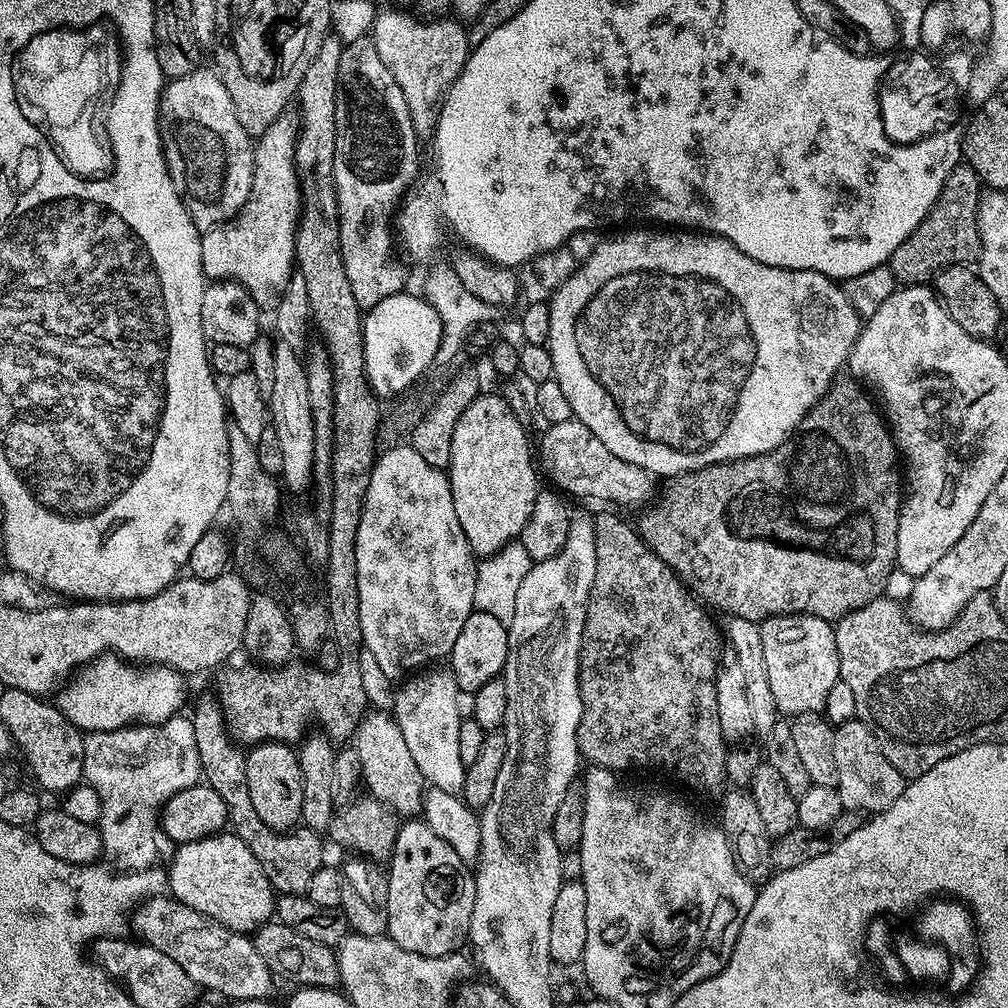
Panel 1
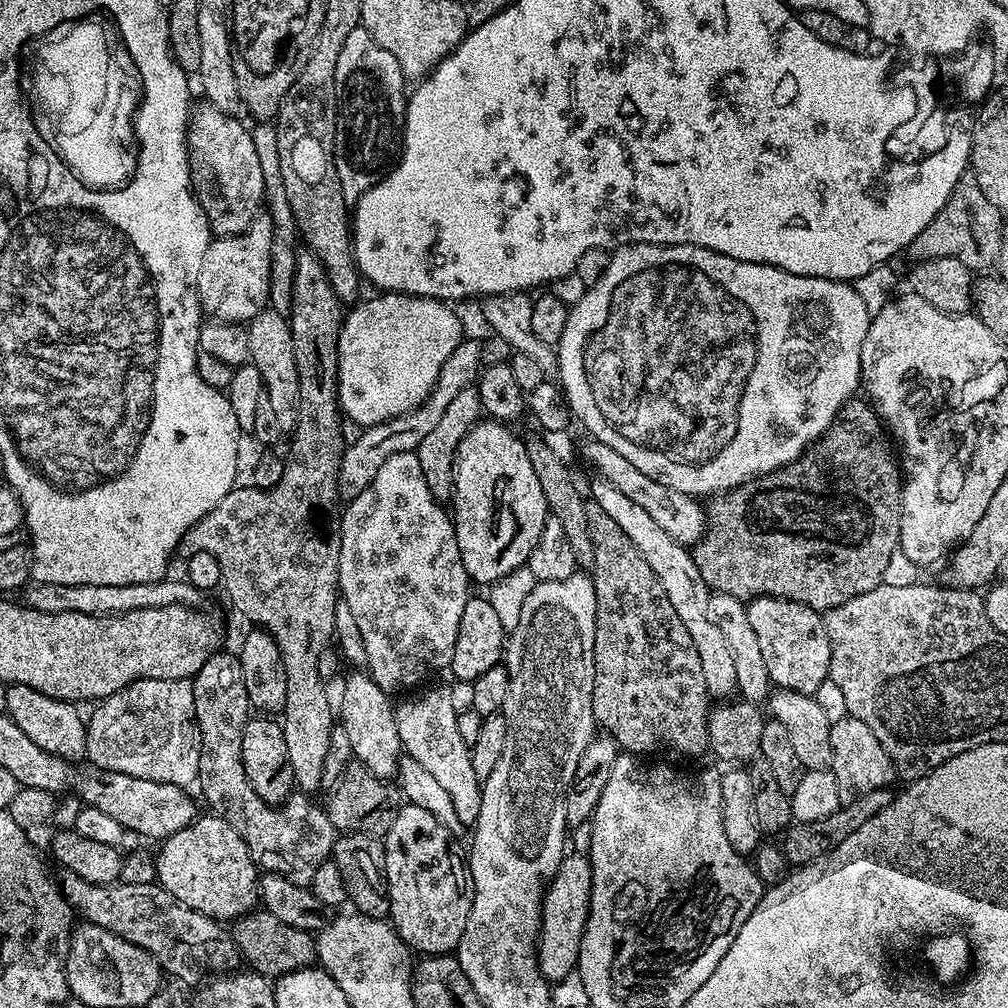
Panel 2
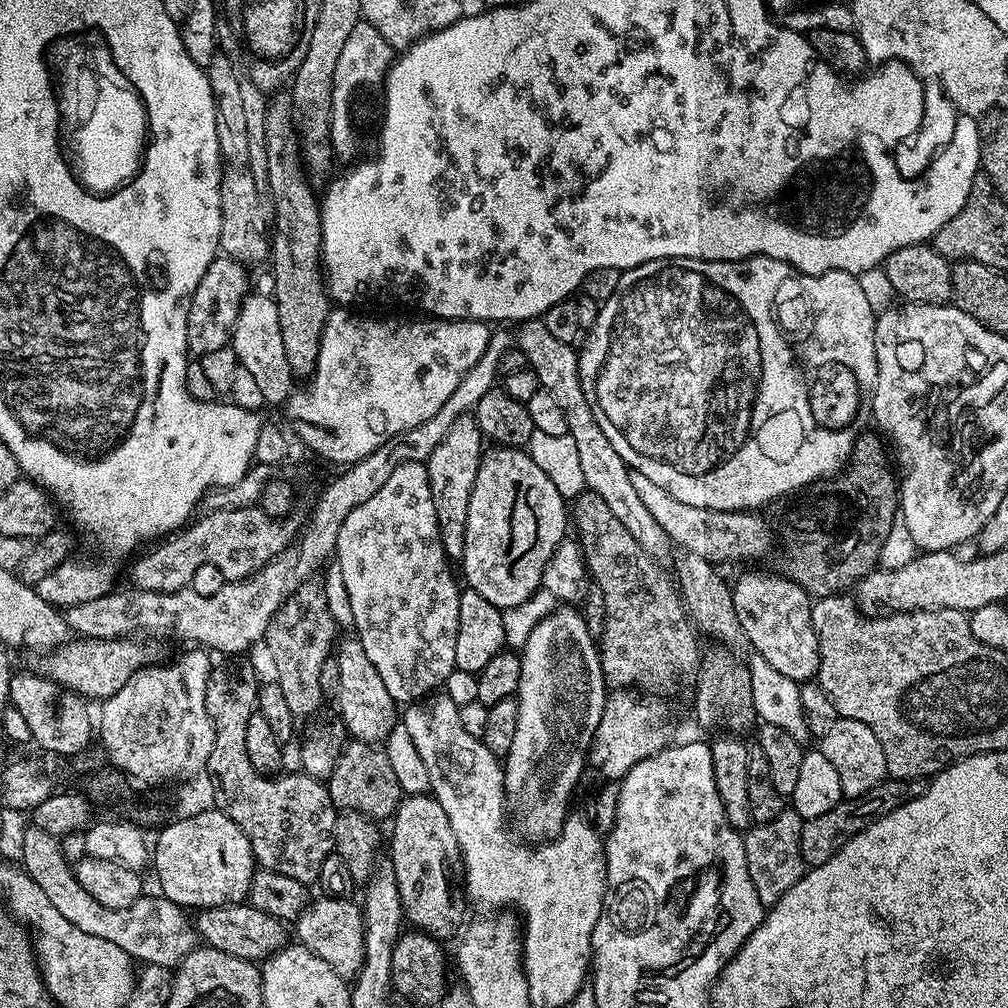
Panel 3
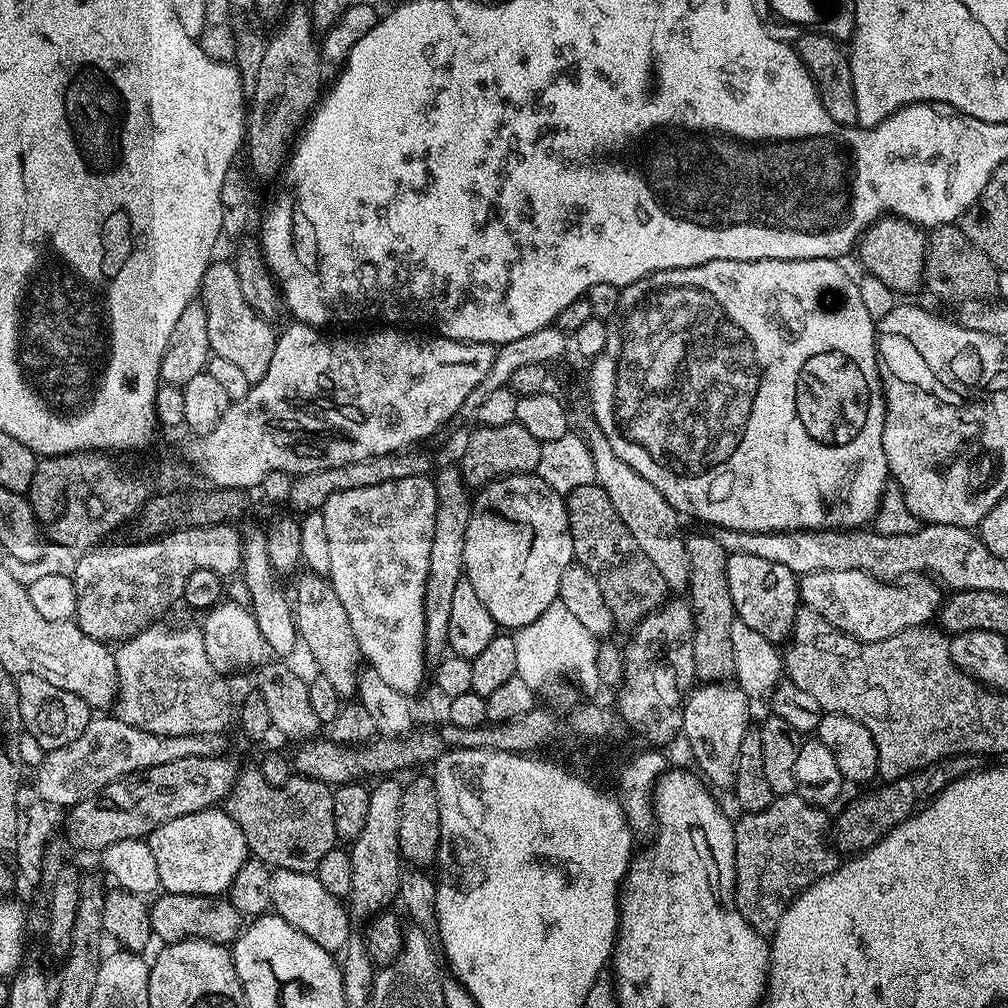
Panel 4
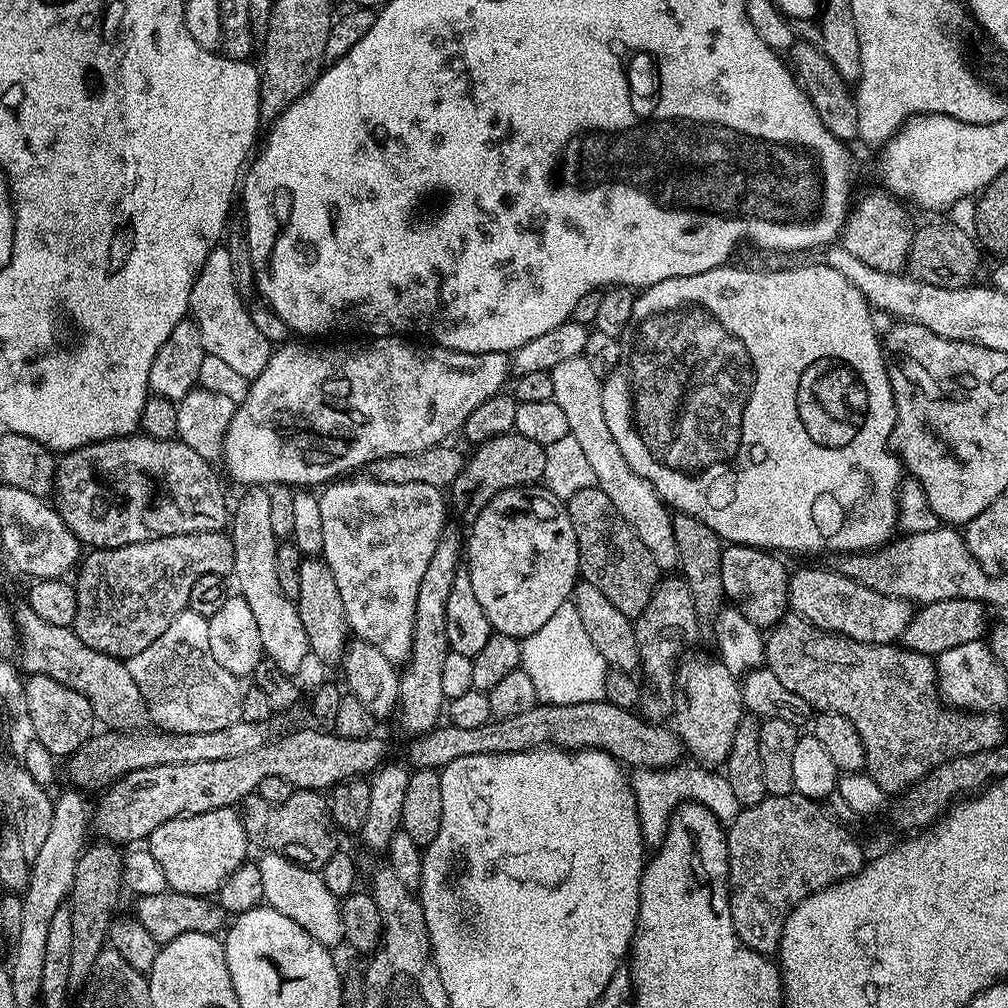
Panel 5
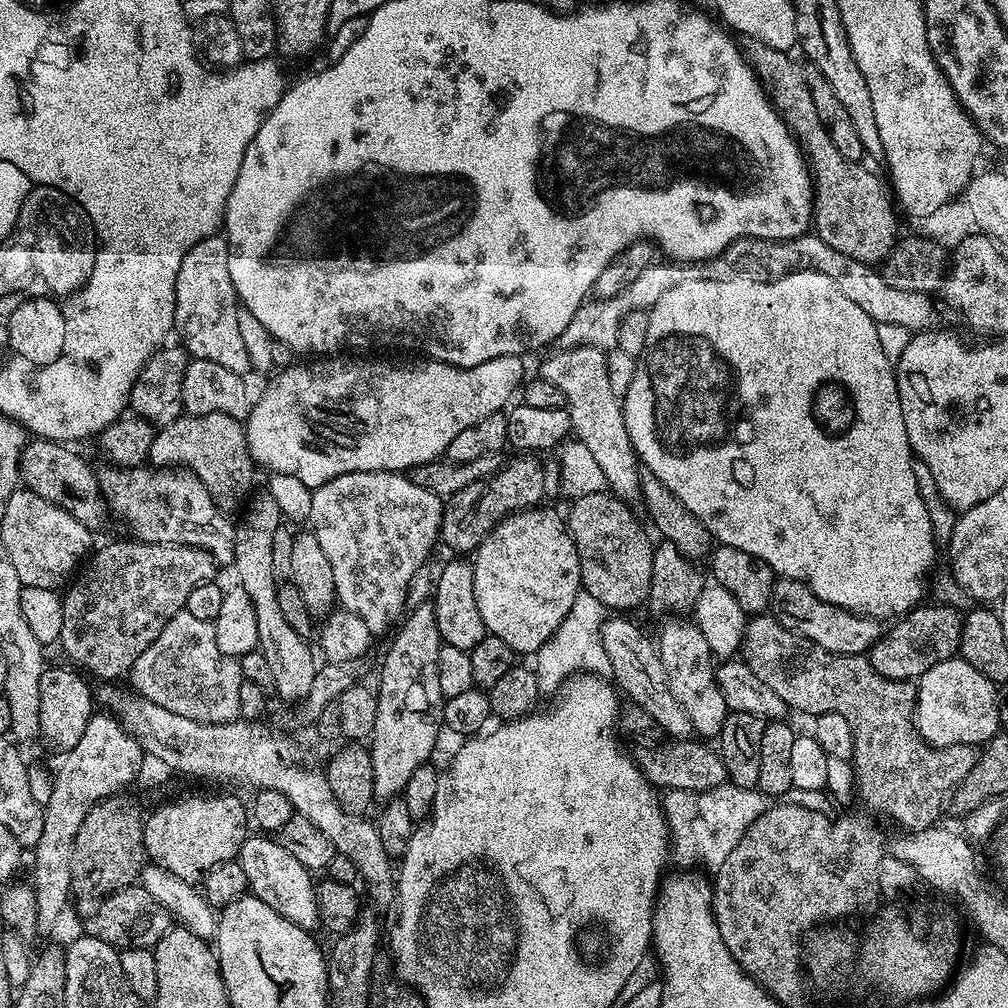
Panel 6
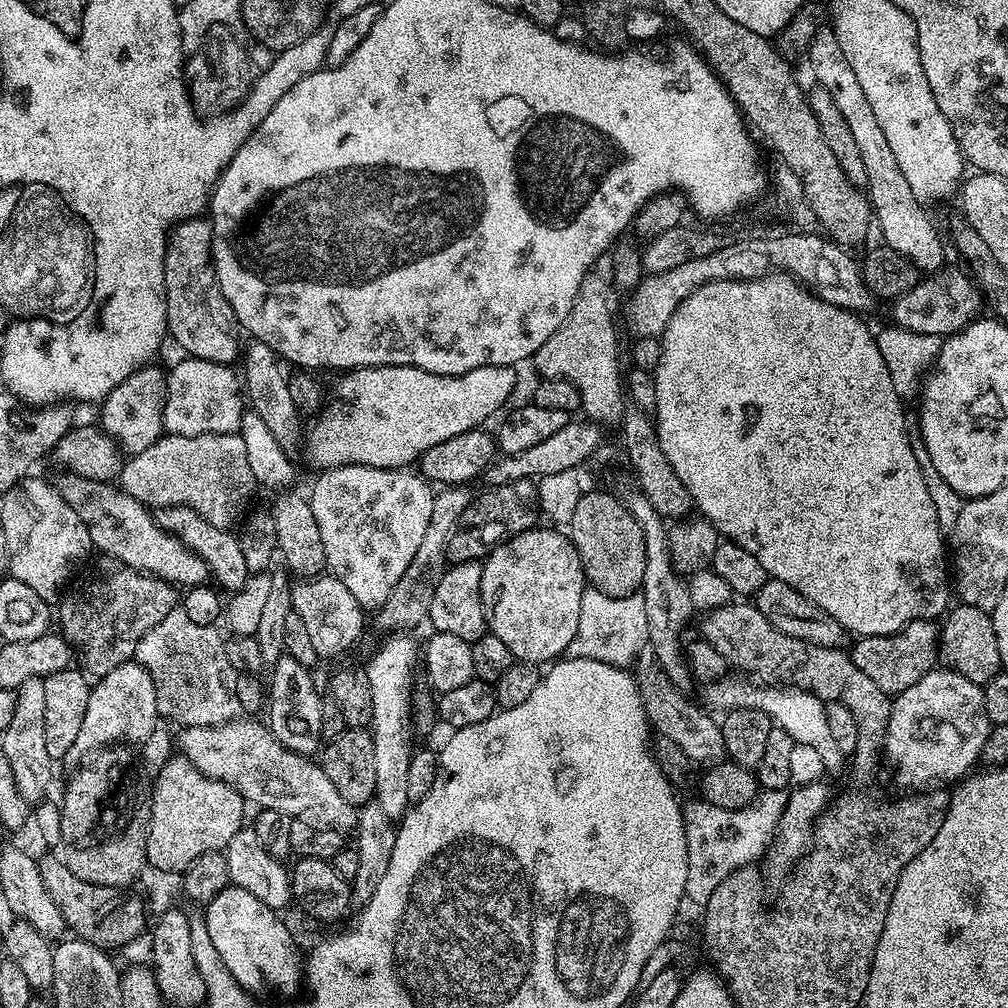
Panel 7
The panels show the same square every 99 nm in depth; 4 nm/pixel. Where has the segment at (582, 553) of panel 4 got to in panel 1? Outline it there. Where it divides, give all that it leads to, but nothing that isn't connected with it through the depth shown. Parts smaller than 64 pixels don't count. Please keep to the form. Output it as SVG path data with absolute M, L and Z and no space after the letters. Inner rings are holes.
M604 510L608 512L595 513L594 519L596 525L594 526L594 542L596 543L596 569L594 570L594 586L590 590L590 598L588 599L588 613L586 614L586 626L584 627L584 634L582 636L582 650L580 651L580 697L582 698L582 718L578 726L578 746L580 747L581 757L585 761L591 762L593 765L602 768L611 768L617 773L624 774L627 768L664 768L664 772L668 776L673 776L680 784L685 784L688 788L693 788L696 792L705 792L708 796L719 797L725 791L726 785L729 783L727 776L727 756L730 751L729 745L722 734L722 726L718 718L718 698L716 697L716 674L718 671L718 659L716 660L716 636L712 633L712 628L708 625L708 620L704 617L705 609L686 591L682 580L671 568L666 566L666 562L662 562L662 558L658 558L654 553L648 549L644 539L640 537L639 531L635 527L632 528L628 524L623 524L618 517L615 516L615 511Z

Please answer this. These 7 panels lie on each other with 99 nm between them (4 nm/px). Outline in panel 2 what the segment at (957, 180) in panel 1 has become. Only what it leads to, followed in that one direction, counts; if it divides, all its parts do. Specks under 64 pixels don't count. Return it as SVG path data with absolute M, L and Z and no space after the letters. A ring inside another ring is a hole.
M965 178L954 186L946 206L938 210L934 222L914 238L906 249L912 262L934 258L958 258L967 268L979 270L997 263L1000 258L1002 238L1006 235L1005 217L986 199L986 194L977 186L975 179Z

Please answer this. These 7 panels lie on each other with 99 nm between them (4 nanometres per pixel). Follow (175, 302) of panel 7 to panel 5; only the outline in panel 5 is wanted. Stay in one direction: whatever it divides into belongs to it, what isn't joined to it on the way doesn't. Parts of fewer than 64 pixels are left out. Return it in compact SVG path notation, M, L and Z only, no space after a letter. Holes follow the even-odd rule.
M224 246L213 248L206 258L190 290L188 306L191 319L196 319L193 320L194 326L200 331L202 346L207 355L222 358L222 362L228 363L249 382L262 374L262 370L266 370L266 362L274 351L273 345L266 338L262 338L258 326L254 326L249 305L236 289L230 254Z

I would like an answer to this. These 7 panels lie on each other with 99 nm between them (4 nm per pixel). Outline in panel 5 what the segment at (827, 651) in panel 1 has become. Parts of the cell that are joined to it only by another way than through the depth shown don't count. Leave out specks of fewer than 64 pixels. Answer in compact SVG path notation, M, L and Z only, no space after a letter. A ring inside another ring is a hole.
M728 544L722 554L722 586L724 595L754 626L761 630L771 628L789 611L788 606L788 578L789 569L784 569L784 564L779 555L762 548L751 548L745 544Z

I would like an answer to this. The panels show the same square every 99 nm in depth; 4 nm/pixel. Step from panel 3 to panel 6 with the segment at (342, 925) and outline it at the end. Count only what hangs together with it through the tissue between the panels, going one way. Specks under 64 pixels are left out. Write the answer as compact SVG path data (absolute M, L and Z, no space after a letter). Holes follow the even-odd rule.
M268 834L249 835L240 848L238 859L243 873L246 874L248 892L251 895L257 896L262 902L266 902L266 906L270 906L270 910L282 914L282 918L294 922L294 926L302 926L312 930L320 924L318 902L316 901L316 884L314 879L312 880L313 873L306 866L302 866L302 862L298 862L298 858L294 858L294 854L290 854L290 850L286 850L286 846L282 846L279 839Z

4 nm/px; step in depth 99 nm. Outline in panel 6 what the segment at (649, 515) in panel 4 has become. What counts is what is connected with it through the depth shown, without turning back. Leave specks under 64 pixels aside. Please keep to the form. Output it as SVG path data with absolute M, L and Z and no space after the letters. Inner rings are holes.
M584 345L582 347L559 349L557 353L548 357L542 364L539 375L556 384L562 390L565 398L565 405L571 416L572 432L575 439L578 439L588 447L601 466L608 482L608 488L615 495L621 498L637 495L641 483L642 466L636 459L636 452L626 434L625 418L621 399L614 394L610 385L609 368L607 367L607 353Z

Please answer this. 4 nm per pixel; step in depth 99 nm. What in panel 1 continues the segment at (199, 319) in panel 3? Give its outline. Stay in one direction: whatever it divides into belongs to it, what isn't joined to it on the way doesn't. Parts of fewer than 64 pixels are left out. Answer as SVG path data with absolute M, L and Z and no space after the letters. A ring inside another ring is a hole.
M282 114L263 129L264 137L255 141L254 182L246 206L232 220L203 233L200 238L202 270L209 281L235 280L252 295L261 310L275 309L290 282L296 263L296 230L300 223L300 178L296 171L296 138L298 124Z

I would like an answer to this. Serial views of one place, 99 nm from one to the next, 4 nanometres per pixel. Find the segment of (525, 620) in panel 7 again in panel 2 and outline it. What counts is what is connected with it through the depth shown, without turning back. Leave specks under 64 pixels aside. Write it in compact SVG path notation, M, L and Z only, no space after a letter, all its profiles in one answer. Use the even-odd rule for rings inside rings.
M481 419L468 431L466 438L462 438L460 449L456 451L456 487L450 504L456 507L454 523L458 550L462 554L462 566L466 566L469 581L476 583L477 580L483 586L497 584L514 570L527 565L534 546L538 546L538 538L542 538L542 530L550 515L523 439L519 435L516 437L511 430L507 423L499 420Z

